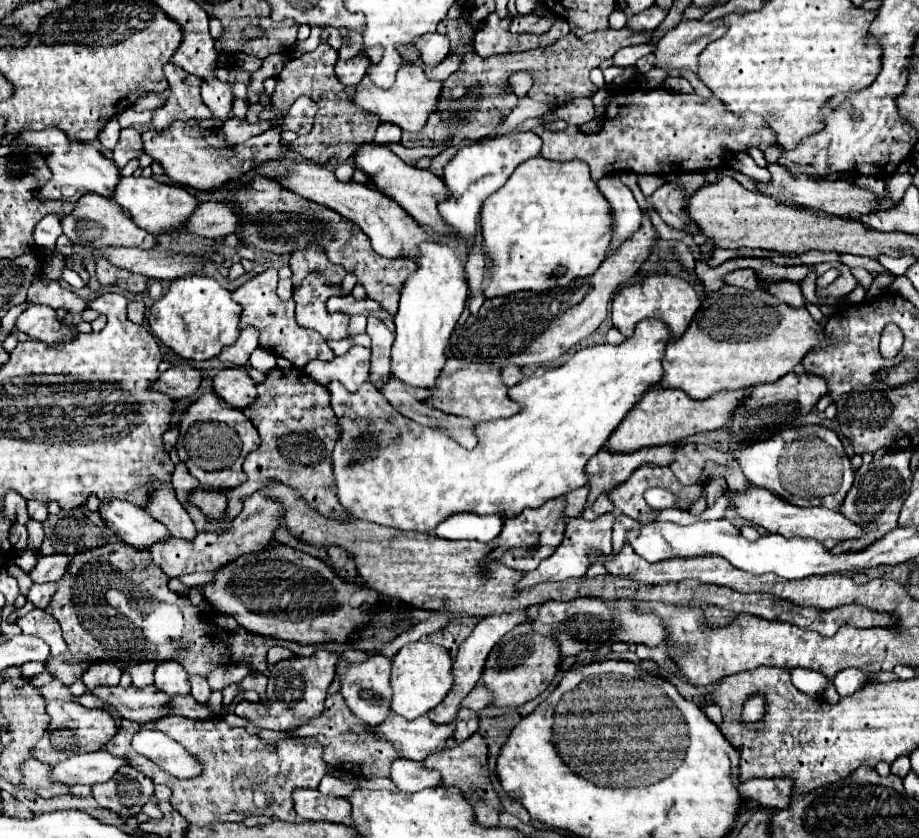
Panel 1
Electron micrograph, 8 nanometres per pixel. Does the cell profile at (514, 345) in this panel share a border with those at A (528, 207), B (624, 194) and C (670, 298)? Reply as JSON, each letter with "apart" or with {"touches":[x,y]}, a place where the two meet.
{"A":{"touches":[519,291]},"B":{"touches":[630,236]},"C":{"touches":[614,294]}}

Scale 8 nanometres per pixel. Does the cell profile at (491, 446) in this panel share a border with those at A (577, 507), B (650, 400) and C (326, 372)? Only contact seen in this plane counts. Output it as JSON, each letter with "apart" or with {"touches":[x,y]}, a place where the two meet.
{"A":{"touches":[573,489]},"B":{"touches":[626,416]},"C":{"touches":[344,385]}}

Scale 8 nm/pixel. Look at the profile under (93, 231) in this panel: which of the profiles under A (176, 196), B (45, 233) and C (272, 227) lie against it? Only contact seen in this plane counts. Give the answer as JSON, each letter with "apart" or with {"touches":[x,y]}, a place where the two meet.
{"A":{"touches":[132,217]},"B":{"touches":[61,225]},"C":"apart"}

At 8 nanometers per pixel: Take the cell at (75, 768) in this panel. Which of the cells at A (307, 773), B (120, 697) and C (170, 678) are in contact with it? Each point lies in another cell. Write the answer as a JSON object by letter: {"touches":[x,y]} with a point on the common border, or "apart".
{"A":{"touches":[117,755]},"B":"apart","C":"apart"}

